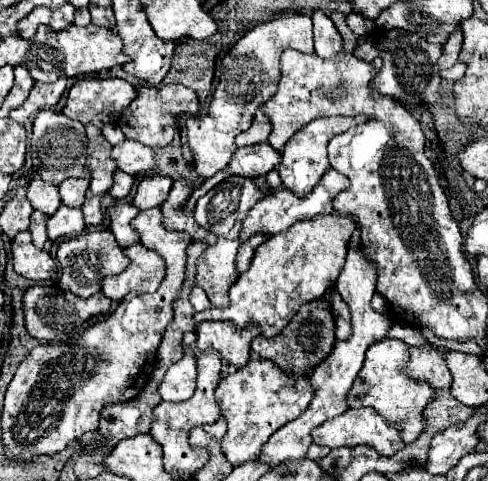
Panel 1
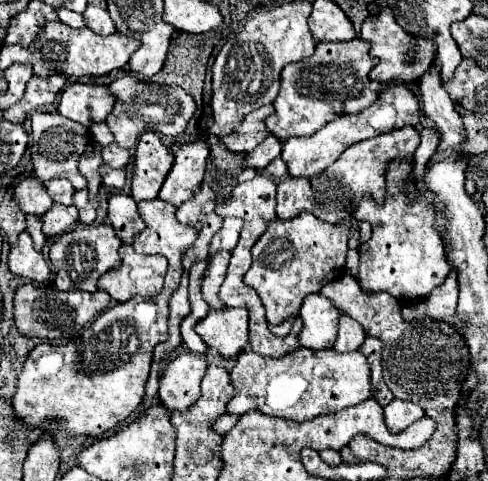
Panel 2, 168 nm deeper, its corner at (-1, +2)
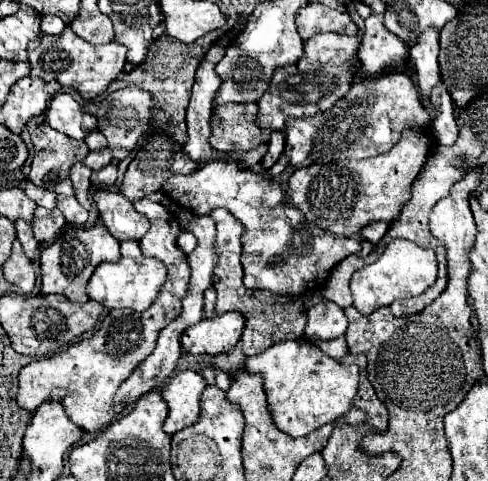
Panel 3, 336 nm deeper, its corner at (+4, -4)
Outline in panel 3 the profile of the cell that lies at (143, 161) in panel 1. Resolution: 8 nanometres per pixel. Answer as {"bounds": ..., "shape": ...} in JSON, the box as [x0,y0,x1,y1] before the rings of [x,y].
{"bounds":[83,148,113,170],"shape":[[[101,148],[101,150],[95,150],[95,152],[89,152],[87,158],[83,160],[85,166],[89,166],[91,170],[101,170],[105,168],[107,164],[113,162],[113,156],[109,152],[109,148]]]}

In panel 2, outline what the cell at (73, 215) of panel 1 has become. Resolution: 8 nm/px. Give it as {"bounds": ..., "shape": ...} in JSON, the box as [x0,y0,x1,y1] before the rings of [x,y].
{"bounds":[42,204,78,236],"shape":[[[52,204],[50,210],[42,216],[42,224],[46,236],[60,236],[78,224],[78,210],[74,206]]]}

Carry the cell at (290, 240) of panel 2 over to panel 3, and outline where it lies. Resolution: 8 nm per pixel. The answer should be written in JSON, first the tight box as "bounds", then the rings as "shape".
{"bounds":[163,158,361,298],"shape":[[[219,158],[203,164],[191,174],[173,176],[167,180],[167,184],[163,184],[163,192],[173,202],[203,216],[213,208],[223,206],[245,226],[241,262],[245,272],[243,284],[247,288],[269,290],[279,296],[285,294],[297,298],[309,290],[323,288],[323,280],[327,280],[331,268],[349,254],[361,250],[359,240],[323,232],[315,224],[307,222],[299,210],[281,204],[279,192],[283,190],[277,180],[267,178],[267,174],[257,174],[241,168],[231,158]]]}

